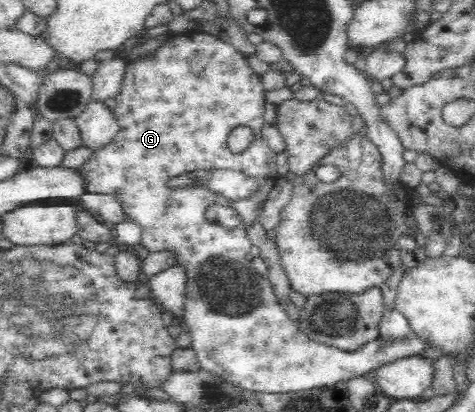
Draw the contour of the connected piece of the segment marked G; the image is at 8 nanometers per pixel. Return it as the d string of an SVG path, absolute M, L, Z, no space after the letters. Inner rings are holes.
M189 30L188 34L173 34L164 42L158 54L150 58L142 58L136 64L127 62L126 76L115 96L117 105L113 112L120 130L112 142L96 149L94 156L78 168L88 177L88 192L113 196L121 204L126 221L142 227L140 243L146 253L170 250L178 256L178 266L187 269L186 330L201 370L218 374L248 392L281 394L326 389L355 377L372 376L386 364L410 356L421 356L424 350L432 350L434 345L430 341L412 331L399 339L379 338L370 341L350 352L310 340L287 316L266 276L258 274L252 266L249 252L253 245L248 241L246 227L258 221L260 207L274 187L278 175L276 154L261 133L267 104L266 90L261 83L261 75L252 71L249 62L249 58L219 37L195 30ZM236 126L249 126L255 136L254 142L244 152L232 152L227 145L228 133ZM213 168L237 170L255 178L258 183L256 194L231 201L206 190L170 190L166 186L171 176ZM210 204L232 207L238 215L238 224L226 230L208 222L204 211Z

